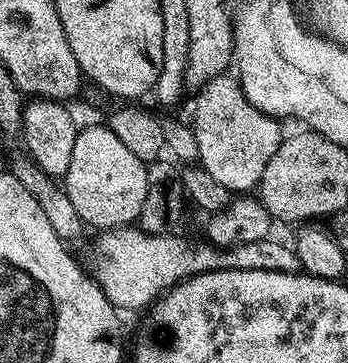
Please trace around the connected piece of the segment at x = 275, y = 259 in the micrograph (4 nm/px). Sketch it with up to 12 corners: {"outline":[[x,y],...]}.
{"outline":[[137,226],[97,233],[89,271],[119,310],[190,276],[297,272],[275,238],[222,248]]}

